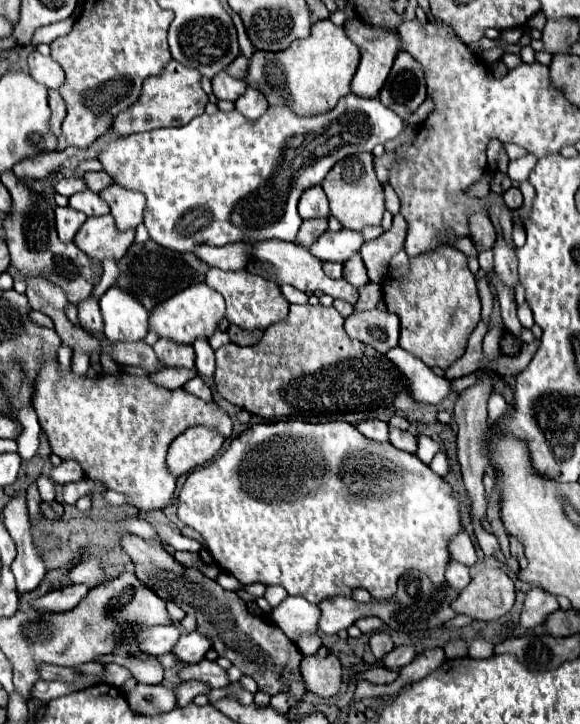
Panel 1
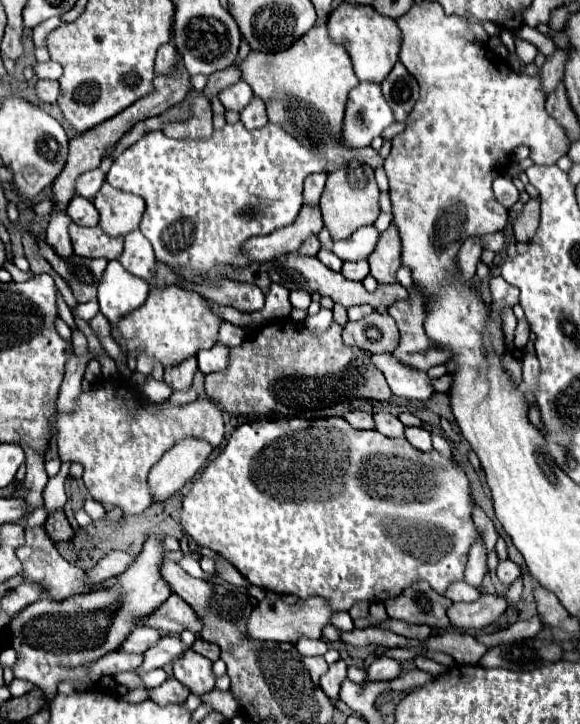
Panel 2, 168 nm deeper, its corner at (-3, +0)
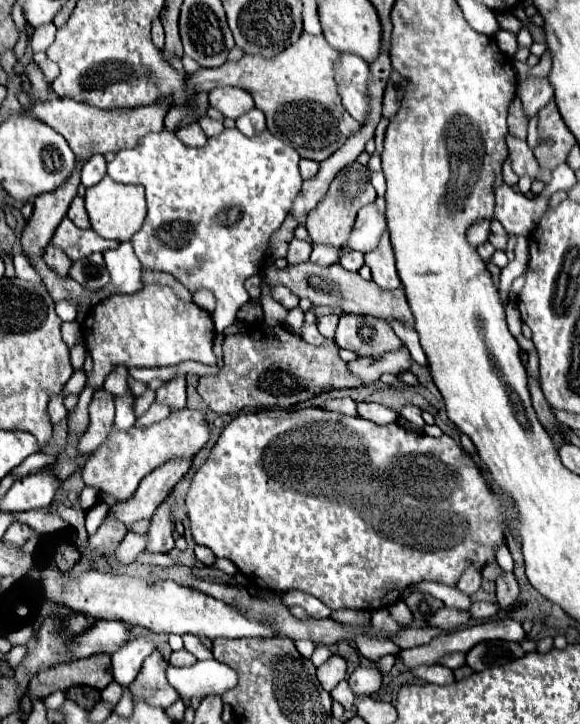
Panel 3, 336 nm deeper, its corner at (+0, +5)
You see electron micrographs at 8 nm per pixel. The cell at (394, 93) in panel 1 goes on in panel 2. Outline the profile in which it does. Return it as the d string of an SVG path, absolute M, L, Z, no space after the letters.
M396 63L390 75L380 83L388 105L394 111L396 121L404 121L418 101L418 83L410 77L402 63Z

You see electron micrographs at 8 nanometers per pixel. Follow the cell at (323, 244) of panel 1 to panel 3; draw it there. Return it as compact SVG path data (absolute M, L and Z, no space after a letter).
M369 204L369 206L359 210L359 216L355 220L355 228L351 230L351 236L345 244L345 248L367 254L373 248L377 248L379 238L381 238L385 228L387 228L385 216L379 214L375 204Z

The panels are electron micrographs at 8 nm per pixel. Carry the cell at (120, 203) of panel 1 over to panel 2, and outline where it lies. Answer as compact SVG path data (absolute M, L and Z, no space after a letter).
M104 183L94 197L94 207L100 213L98 225L110 237L124 237L138 229L144 215L144 201L138 195L130 195Z

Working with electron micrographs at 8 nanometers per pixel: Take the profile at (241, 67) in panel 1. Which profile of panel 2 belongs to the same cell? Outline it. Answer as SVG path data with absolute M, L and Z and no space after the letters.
M236 65L230 67L230 69L222 69L222 71L218 71L218 73L214 73L214 75L208 77L208 83L206 83L206 87L204 87L204 95L206 95L208 101L212 101L214 97L218 97L218 93L220 93L224 87L234 85L234 83L238 83L238 81L240 81L240 73L238 73Z

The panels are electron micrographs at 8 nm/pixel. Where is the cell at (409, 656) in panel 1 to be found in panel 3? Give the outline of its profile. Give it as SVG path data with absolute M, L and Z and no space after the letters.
M377 664L357 666L355 672L349 676L349 686L357 696L375 694L381 688L381 682L383 682L383 672L377 668Z

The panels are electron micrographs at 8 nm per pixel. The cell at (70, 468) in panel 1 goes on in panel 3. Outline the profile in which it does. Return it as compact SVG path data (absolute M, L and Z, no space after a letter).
M105 390L95 391L93 396L93 402L89 406L91 424L83 434L83 438L79 440L79 446L77 446L79 456L91 454L99 444L103 444L103 440L111 430L111 424L114 423L114 396Z

